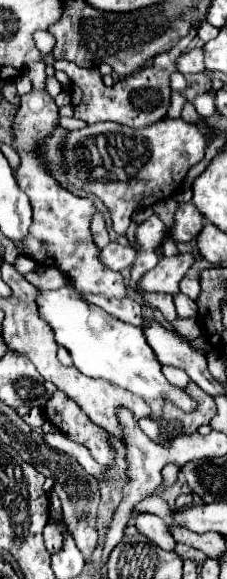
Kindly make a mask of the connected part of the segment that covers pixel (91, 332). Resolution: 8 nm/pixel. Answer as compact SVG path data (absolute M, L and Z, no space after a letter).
M62 285L56 291L40 291L36 297L38 315L52 327L56 343L68 349L74 367L88 377L106 379L112 385L132 391L142 399L168 399L186 413L196 407L196 403L184 393L184 389L174 387L162 375L162 365L154 359L154 351L144 339L142 329L124 323L100 307L84 301L74 287Z

